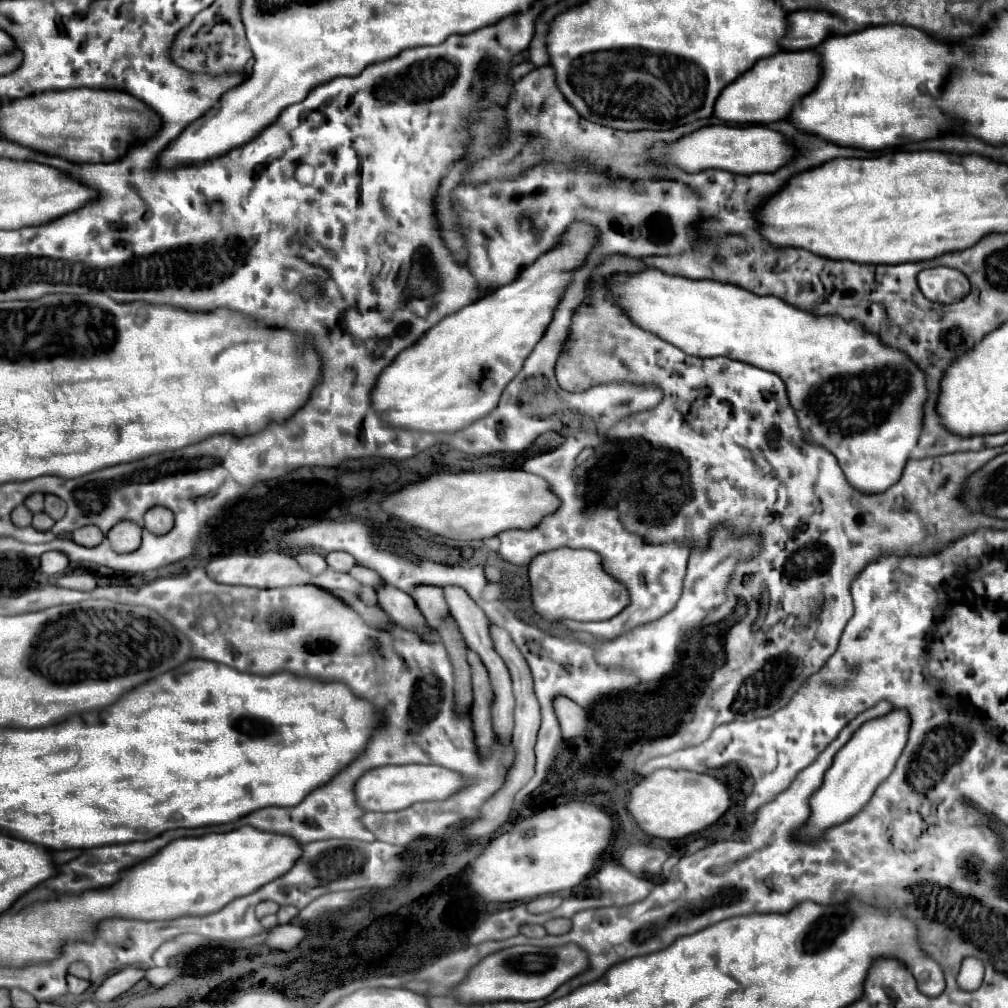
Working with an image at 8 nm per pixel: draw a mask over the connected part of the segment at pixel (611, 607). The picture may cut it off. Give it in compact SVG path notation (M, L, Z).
M554 549L538 555L528 569L530 591L536 613L548 621L606 621L628 607L628 589L608 575L602 567L602 557L588 549Z

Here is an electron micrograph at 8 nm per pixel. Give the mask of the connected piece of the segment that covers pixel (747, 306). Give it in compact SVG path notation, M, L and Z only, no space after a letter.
M648 269L638 275L612 275L608 279L608 289L616 303L626 309L630 319L636 319L636 323L648 327L648 331L676 345L684 353L696 357L722 355L776 373L786 385L804 439L828 449L858 491L880 493L900 479L910 453L920 439L924 405L928 399L926 375L908 353L888 347L858 321L846 321L838 315L812 315L778 297L760 297L742 287L718 281L688 281L684 277Z

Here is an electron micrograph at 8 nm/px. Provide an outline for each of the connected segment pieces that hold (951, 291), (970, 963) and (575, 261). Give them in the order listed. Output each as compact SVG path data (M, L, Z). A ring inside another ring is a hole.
M932 267L918 273L918 287L932 301L956 303L968 293L968 279L956 269Z
M966 957L964 961L964 973L966 973L966 989L974 991L980 987L984 977L984 963L976 957Z
M572 223L564 235L560 235L558 243L540 255L532 265L528 265L512 283L488 293L486 297L478 299L476 303L460 309L458 313L442 319L438 327L432 327L416 347L408 347L402 351L384 375L380 375L380 383L376 391L372 391L372 403L376 403L376 411L392 423L392 427L408 427L410 431L424 431L424 433L448 433L458 431L490 413L504 387L518 375L526 357L532 353L536 343L544 337L558 303L562 301L566 289L572 283L572 271L582 267L598 243L598 229L590 223Z

